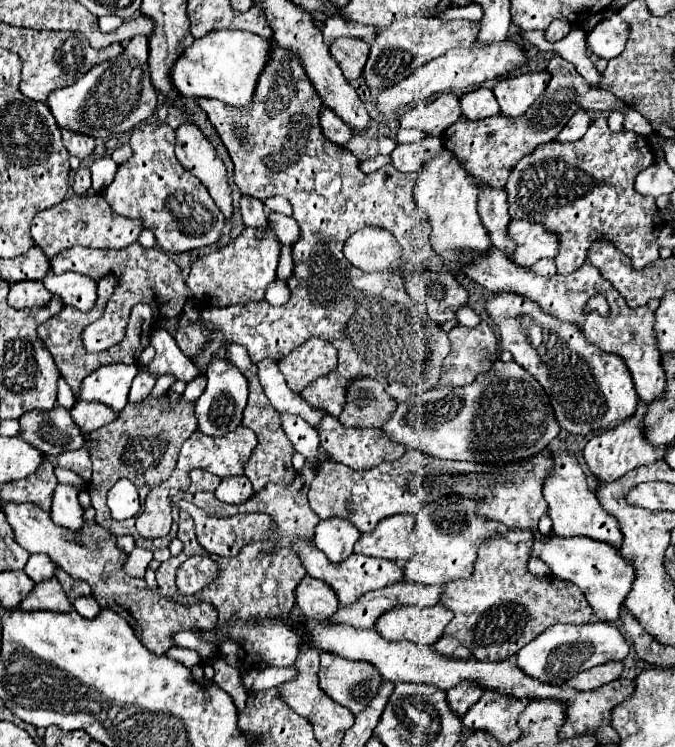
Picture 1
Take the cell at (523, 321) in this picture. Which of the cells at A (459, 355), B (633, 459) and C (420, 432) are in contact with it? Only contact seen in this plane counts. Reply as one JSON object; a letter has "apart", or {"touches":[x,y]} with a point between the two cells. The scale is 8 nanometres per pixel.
{"A":{"touches":[497,341]},"B":{"touches":[632,415]},"C":{"touches":[542,388]}}

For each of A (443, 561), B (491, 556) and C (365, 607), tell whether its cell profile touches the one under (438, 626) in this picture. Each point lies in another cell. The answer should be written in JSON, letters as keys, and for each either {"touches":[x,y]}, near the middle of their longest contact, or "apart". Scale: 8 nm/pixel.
{"A":"apart","B":{"touches":[452,614]},"C":{"touches":[403,606]}}

